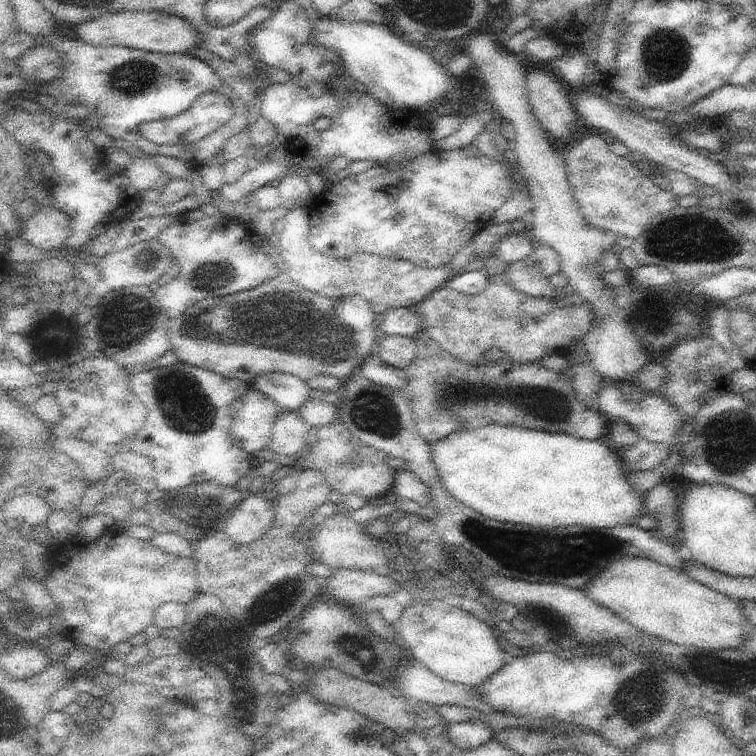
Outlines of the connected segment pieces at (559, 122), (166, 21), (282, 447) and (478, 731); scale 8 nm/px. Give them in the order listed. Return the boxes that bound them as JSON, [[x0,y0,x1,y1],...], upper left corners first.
[[526,68,576,148],[74,11,199,54],[269,411,308,456],[446,718,494,751]]

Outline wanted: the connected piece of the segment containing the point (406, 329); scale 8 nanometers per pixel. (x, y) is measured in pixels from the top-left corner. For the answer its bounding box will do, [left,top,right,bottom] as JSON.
[378,307,423,337]

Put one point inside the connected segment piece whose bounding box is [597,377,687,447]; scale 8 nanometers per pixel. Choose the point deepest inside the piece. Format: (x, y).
(655, 418)

